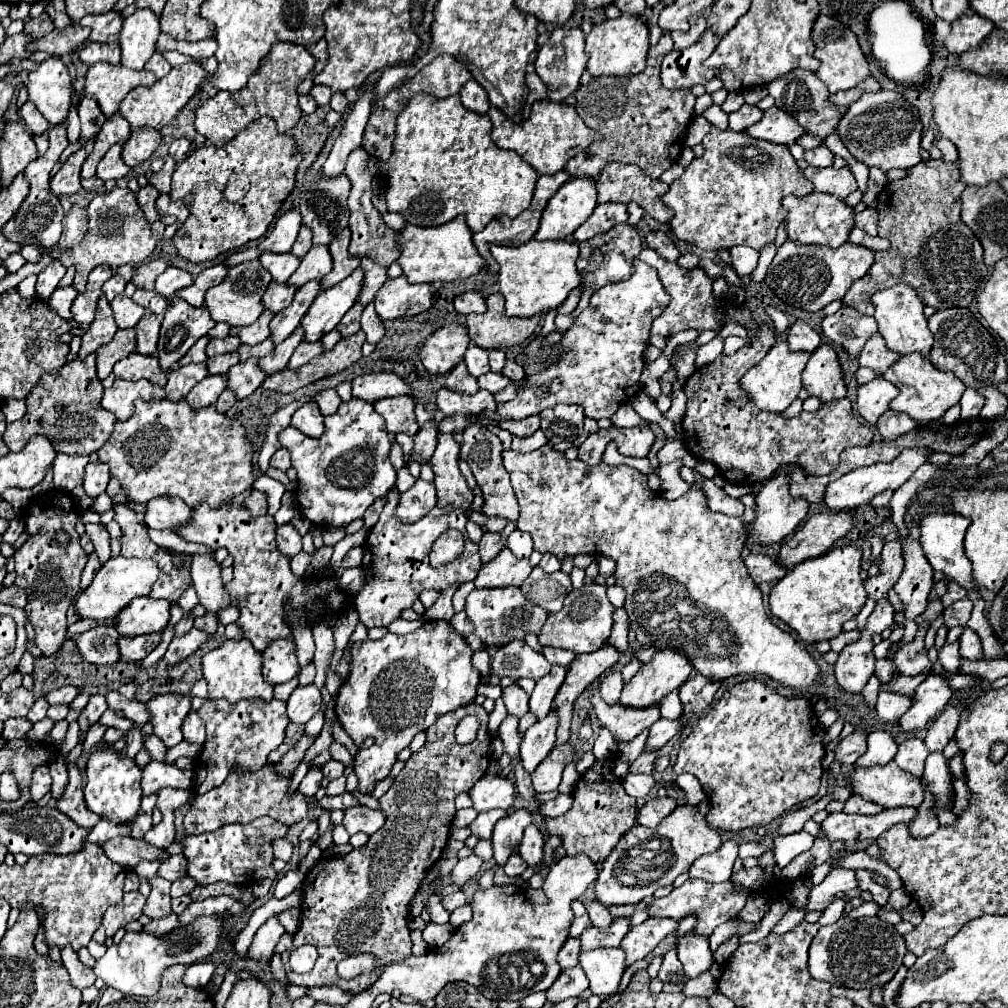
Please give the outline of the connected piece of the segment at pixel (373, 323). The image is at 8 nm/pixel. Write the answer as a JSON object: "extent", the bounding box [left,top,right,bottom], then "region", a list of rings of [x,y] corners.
{"extent":[360,303,384,343],"region":[[[372,303],[364,309],[360,323],[362,323],[362,331],[364,331],[366,337],[368,337],[368,343],[378,343],[378,341],[384,337],[382,321],[380,321],[378,313],[374,311],[374,305],[372,305]]]}

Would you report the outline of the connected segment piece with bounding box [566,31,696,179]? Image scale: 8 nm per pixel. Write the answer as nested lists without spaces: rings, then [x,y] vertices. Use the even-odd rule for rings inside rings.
[[[664,31],[658,45],[648,51],[648,65],[638,75],[626,77],[592,77],[588,85],[578,89],[578,115],[584,123],[602,133],[602,143],[592,143],[582,155],[576,155],[566,165],[572,177],[598,179],[602,169],[612,163],[636,163],[652,179],[658,179],[680,157],[688,127],[694,117],[696,97],[688,91],[670,91],[662,87],[660,63],[672,51],[672,35]]]

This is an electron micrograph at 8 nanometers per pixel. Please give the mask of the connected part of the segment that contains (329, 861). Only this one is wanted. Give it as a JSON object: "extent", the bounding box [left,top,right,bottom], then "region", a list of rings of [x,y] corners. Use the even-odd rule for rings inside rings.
{"extent":[282,703,492,995],"region":[[[474,703],[470,707],[460,707],[456,711],[442,715],[432,727],[428,727],[424,747],[420,751],[412,753],[412,757],[406,761],[404,769],[394,779],[392,787],[384,793],[386,799],[378,800],[380,810],[386,815],[386,823],[380,827],[380,831],[374,833],[362,849],[354,849],[342,857],[336,857],[336,855],[322,857],[306,875],[306,879],[302,883],[302,893],[304,893],[302,925],[300,925],[300,931],[294,935],[292,949],[296,949],[304,943],[312,943],[318,947],[318,961],[312,971],[298,975],[290,969],[290,965],[288,965],[290,951],[286,951],[282,955],[282,963],[286,967],[286,975],[288,975],[290,983],[302,985],[302,987],[310,987],[310,985],[338,987],[338,989],[346,991],[348,995],[358,995],[362,989],[366,989],[370,985],[370,975],[358,975],[358,979],[338,977],[336,963],[340,959],[344,959],[346,955],[354,955],[354,953],[372,953],[372,955],[378,955],[384,963],[390,963],[390,961],[406,959],[410,955],[412,941],[410,941],[410,931],[406,927],[406,919],[410,915],[410,901],[412,901],[414,893],[418,891],[424,873],[442,857],[442,851],[444,851],[448,835],[450,835],[452,819],[456,813],[456,809],[454,809],[456,795],[462,791],[470,791],[472,785],[486,773],[488,763],[490,763],[490,759],[488,759],[490,743],[492,743],[492,737],[488,733],[488,713],[484,707],[474,705]],[[466,715],[478,717],[480,731],[472,743],[460,745],[456,741],[454,731]]]}

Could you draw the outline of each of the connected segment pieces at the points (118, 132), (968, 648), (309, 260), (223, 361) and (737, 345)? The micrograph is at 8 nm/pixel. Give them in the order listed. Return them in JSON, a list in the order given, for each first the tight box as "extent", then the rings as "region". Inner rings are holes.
[{"extent":[82,113,130,177],"region":[[[114,113],[112,117],[108,117],[106,123],[104,123],[104,127],[96,135],[96,141],[94,141],[94,147],[92,147],[90,155],[88,155],[88,159],[84,161],[82,177],[94,177],[96,165],[106,155],[106,151],[110,147],[114,147],[116,143],[126,143],[128,137],[130,137],[130,125],[128,125],[128,121],[120,113]]]},{"extent":[960,627,982,659],"region":[[[966,627],[960,635],[960,655],[966,657],[966,659],[980,659],[980,653],[982,653],[982,641],[980,641],[980,635],[976,631],[972,631],[970,627]]]},{"extent":[288,247,330,287],"region":[[[312,247],[302,259],[300,267],[290,275],[288,285],[302,287],[308,281],[320,281],[330,273],[330,253],[328,247]]]},{"extent":[206,353,238,375],"region":[[[230,353],[230,355],[220,355],[214,359],[206,359],[206,367],[210,375],[226,375],[228,369],[232,365],[238,363],[238,353]]]},{"extent":[722,337,746,355],"region":[[[726,337],[722,355],[732,355],[732,353],[736,353],[738,349],[742,349],[744,345],[746,345],[746,339],[740,339],[740,337]]]}]

